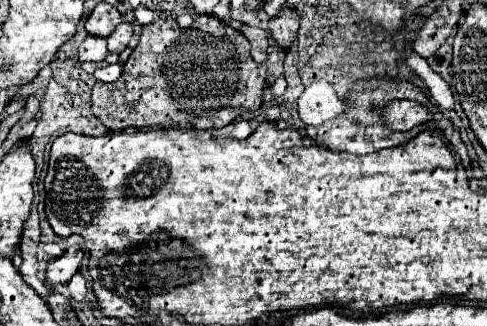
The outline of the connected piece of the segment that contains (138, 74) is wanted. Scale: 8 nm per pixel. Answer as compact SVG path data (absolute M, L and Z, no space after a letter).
M159 18L153 24L143 26L141 40L125 62L121 78L113 84L97 82L93 86L93 114L109 132L121 132L129 126L185 126L185 122L189 122L191 126L197 122L205 128L223 128L235 122L245 112L257 112L261 108L267 68L251 58L249 40L219 18L217 32L221 32L221 36L225 38L211 38L209 34L195 28L181 30L173 18Z

